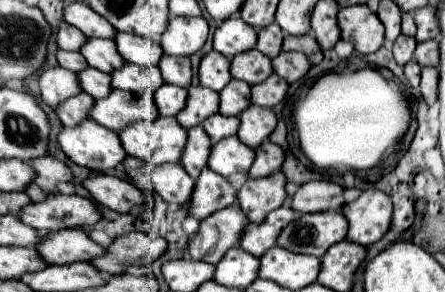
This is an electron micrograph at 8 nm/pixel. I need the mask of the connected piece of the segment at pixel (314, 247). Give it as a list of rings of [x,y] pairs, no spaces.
[[[338,210],[300,214],[298,220],[280,232],[278,246],[296,254],[312,254],[322,258],[332,244],[344,240],[346,232],[348,222],[344,222],[344,214]]]

